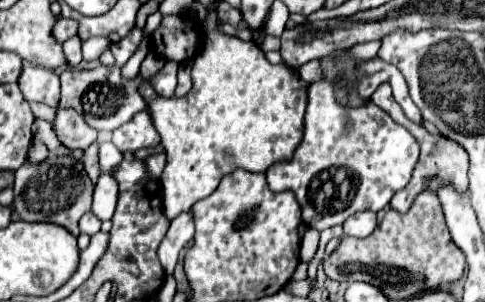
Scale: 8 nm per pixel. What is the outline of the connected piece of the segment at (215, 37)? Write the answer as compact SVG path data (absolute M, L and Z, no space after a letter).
M218 26L214 30L206 30L204 34L200 50L194 58L191 72L194 86L188 96L164 98L156 94L148 81L162 69L165 62L164 58L156 57L152 52L146 54L140 66L142 82L138 86L138 92L148 106L154 128L158 130L168 156L166 168L160 177L160 189L164 214L172 222L178 214L190 212L194 202L210 196L220 184L222 176L232 172L234 168L244 168L248 172L266 172L270 164L290 158L302 138L308 86L302 82L294 68L286 64L270 64L258 44L240 40L238 36L230 36Z

